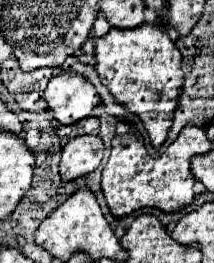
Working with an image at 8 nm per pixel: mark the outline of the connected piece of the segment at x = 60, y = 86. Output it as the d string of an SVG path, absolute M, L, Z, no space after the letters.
M76 73L52 77L44 91L44 99L60 125L78 123L80 119L90 117L90 111L100 105L94 85Z

